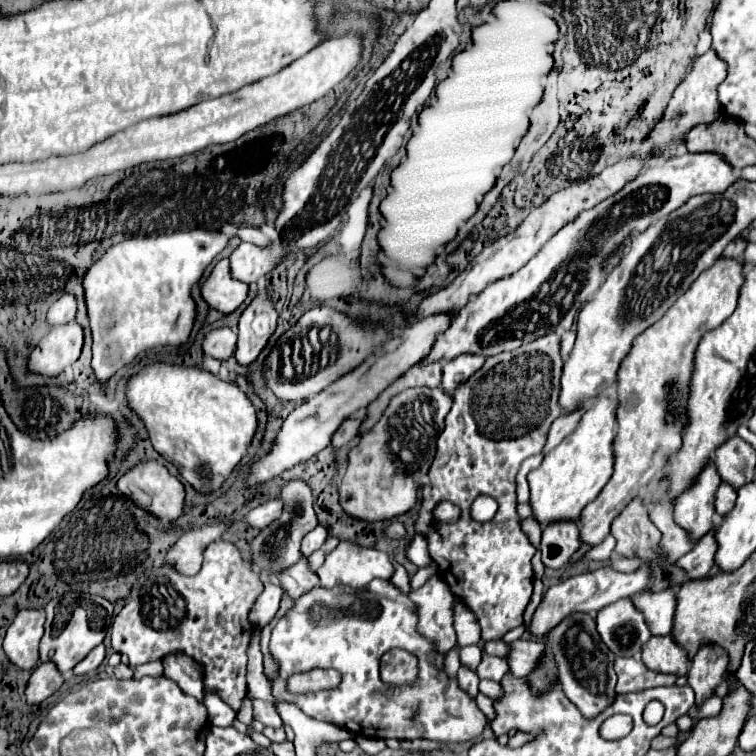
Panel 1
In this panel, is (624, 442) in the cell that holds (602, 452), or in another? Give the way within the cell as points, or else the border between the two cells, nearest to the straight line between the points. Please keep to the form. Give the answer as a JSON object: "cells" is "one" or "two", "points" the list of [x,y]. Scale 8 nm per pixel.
{"cells":"two","points":[[587,505],[597,498],[601,489],[605,488],[609,479],[612,479],[613,476],[613,441],[616,435],[617,400]]}

